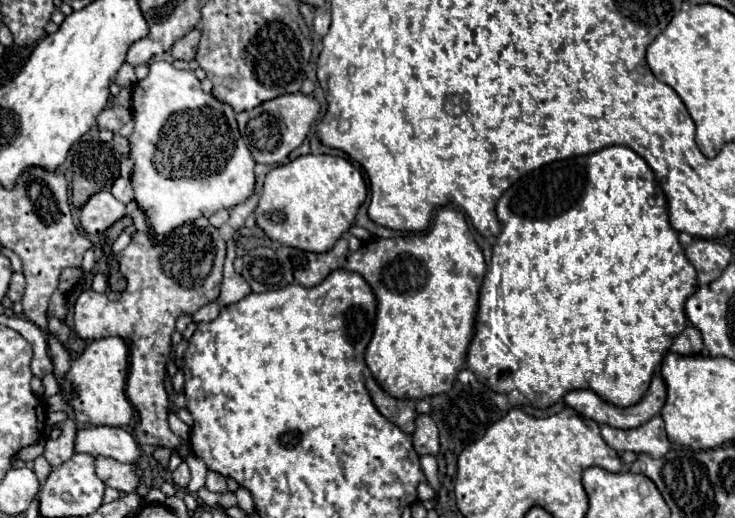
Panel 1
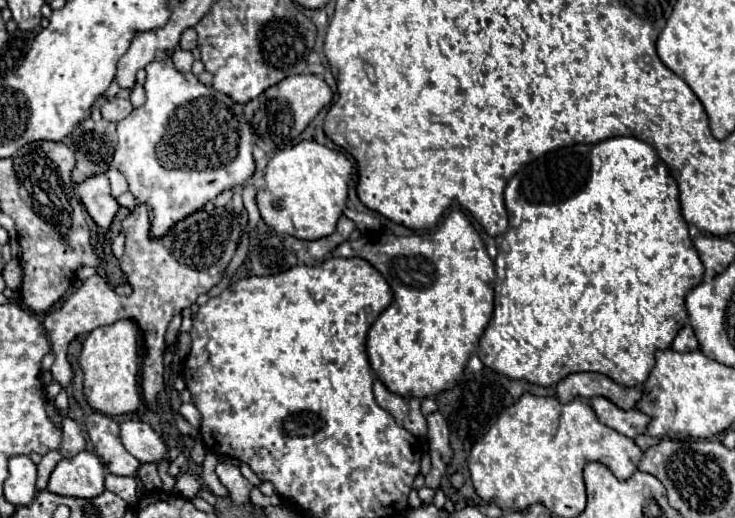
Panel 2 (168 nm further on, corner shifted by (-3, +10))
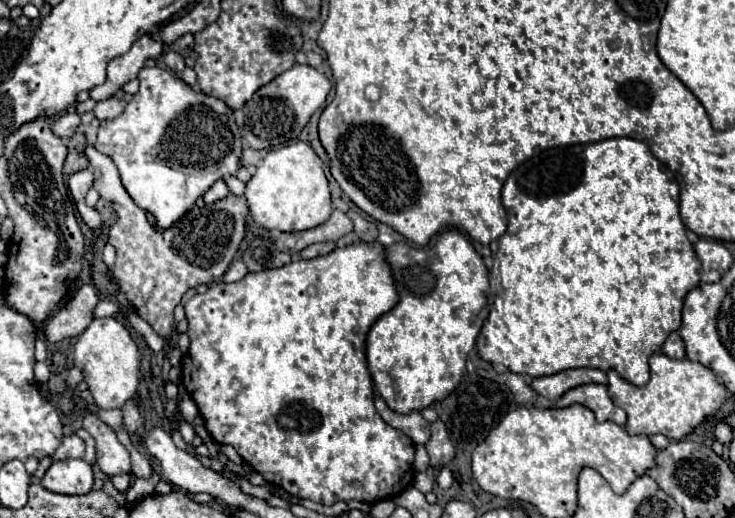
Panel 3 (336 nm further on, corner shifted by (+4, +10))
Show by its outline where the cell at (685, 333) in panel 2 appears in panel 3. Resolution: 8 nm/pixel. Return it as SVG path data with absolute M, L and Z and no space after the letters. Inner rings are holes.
M679 332L669 334L669 338L663 344L663 354L667 354L669 358L677 358L677 360L685 358L685 346L683 346L683 340L681 340Z

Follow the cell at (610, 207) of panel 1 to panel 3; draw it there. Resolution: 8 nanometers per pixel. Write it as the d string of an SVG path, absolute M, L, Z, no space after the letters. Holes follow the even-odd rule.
M607 138L593 144L577 144L565 148L553 148L535 154L517 166L503 186L503 206L509 214L509 224L505 234L499 238L497 252L493 256L493 266L489 274L490 290L495 293L491 312L477 338L477 348L483 360L491 364L501 364L515 374L529 378L549 376L567 368L599 368L603 372L615 370L623 380L645 386L649 382L647 358L661 350L663 342L671 332L681 326L683 300L689 290L699 286L701 262L687 240L687 228L679 216L679 182L669 174L671 170L657 160L649 146L633 138Z

